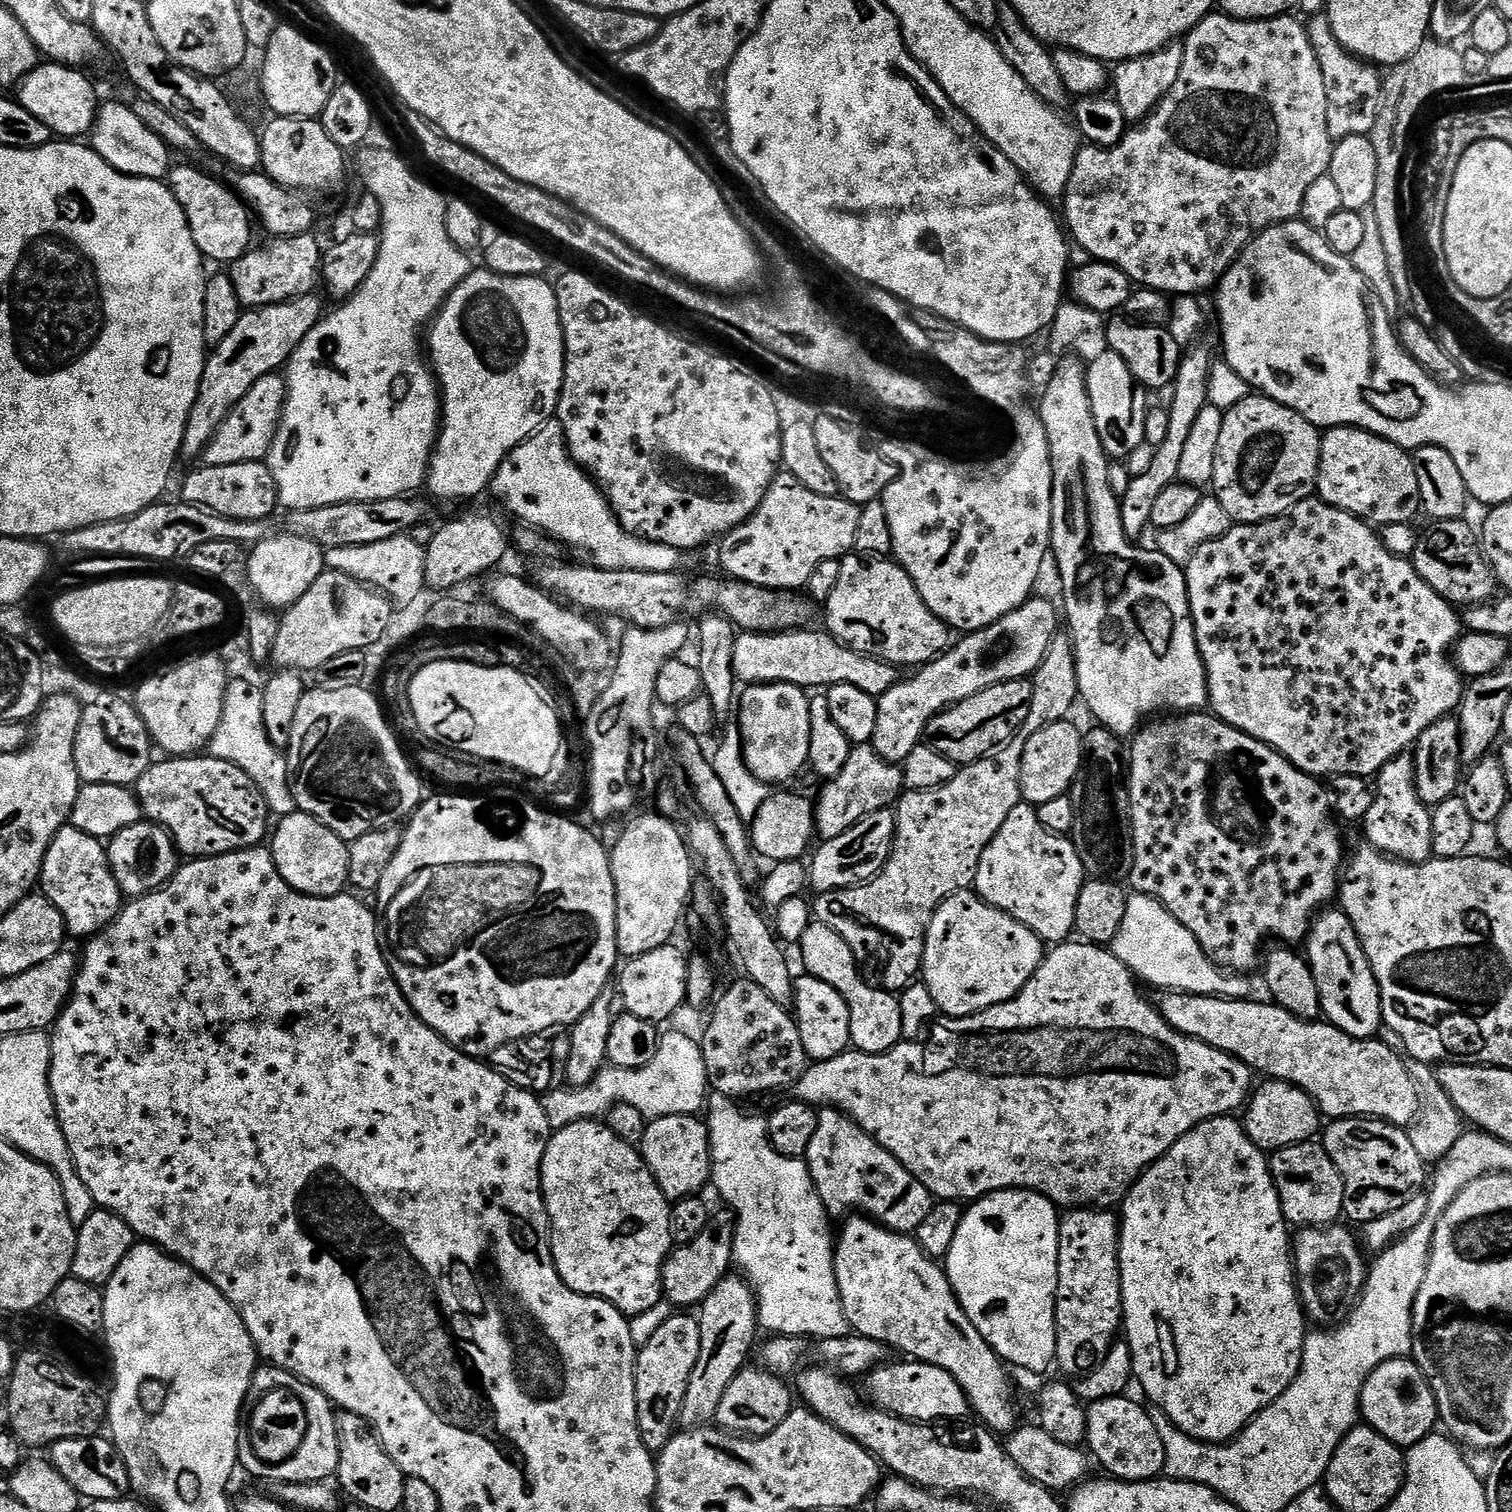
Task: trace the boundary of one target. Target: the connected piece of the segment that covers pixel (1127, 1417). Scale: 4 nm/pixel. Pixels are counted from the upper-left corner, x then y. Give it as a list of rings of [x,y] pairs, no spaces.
[[[1121,1394],[1119,1396],[1111,1396],[1110,1398],[1106,1398],[1105,1400],[1094,1400],[1091,1401],[1087,1405],[1086,1411],[1088,1413],[1088,1421],[1086,1422],[1086,1434],[1084,1435],[1084,1439],[1086,1441],[1087,1451],[1090,1453],[1092,1451],[1092,1456],[1097,1460],[1098,1463],[1101,1464],[1102,1467],[1105,1468],[1107,1475],[1109,1477],[1115,1478],[1117,1480],[1126,1480],[1129,1484],[1137,1484],[1138,1482],[1142,1482],[1143,1480],[1154,1480],[1157,1479],[1163,1473],[1164,1463],[1166,1462],[1166,1454],[1163,1452],[1163,1444],[1161,1438],[1159,1438],[1158,1430],[1154,1426],[1154,1422],[1152,1421],[1151,1411],[1146,1407],[1143,1408],[1140,1404],[1135,1404],[1132,1400],[1127,1400],[1127,1395]]]

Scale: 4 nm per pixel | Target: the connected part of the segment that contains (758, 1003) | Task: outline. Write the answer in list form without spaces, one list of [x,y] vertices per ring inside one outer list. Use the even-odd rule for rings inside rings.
[[[747,978],[739,979],[719,993],[708,1029],[702,1035],[711,1091],[741,1098],[772,1092],[775,1088],[791,1089],[810,1063],[798,1034],[796,1018],[785,1005],[774,1002],[762,986]]]

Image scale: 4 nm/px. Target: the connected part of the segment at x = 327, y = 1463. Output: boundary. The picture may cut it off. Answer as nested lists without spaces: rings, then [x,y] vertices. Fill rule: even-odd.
[[[271,1366],[257,1367],[256,1373],[252,1375],[252,1385],[248,1391],[246,1401],[249,1409],[258,1406],[264,1395],[270,1394],[271,1391],[279,1388],[286,1388],[291,1392],[295,1392],[298,1399],[301,1400],[302,1406],[305,1408],[306,1414],[306,1432],[302,1454],[292,1456],[290,1459],[280,1464],[267,1464],[260,1461],[258,1455],[254,1452],[254,1446],[251,1445],[251,1434],[248,1430],[240,1433],[240,1459],[239,1467],[244,1468],[252,1476],[257,1476],[260,1480],[272,1480],[276,1484],[289,1484],[290,1482],[325,1482],[331,1481],[336,1476],[336,1471],[340,1465],[340,1447],[338,1446],[338,1426],[336,1418],[337,1409],[331,1400],[326,1398],[326,1394],[322,1394],[322,1390],[318,1390],[314,1386],[307,1384],[305,1380],[299,1380],[294,1374],[290,1374],[281,1368]]]

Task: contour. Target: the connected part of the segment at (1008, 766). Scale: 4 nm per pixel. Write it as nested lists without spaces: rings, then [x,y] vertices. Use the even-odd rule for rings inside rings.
[[[1058,632],[1051,640],[1050,650],[1040,663],[1038,670],[1031,677],[1032,692],[1030,712],[1022,722],[1022,726],[995,752],[975,760],[972,764],[963,765],[950,782],[938,786],[934,790],[921,792],[905,791],[895,805],[896,841],[892,843],[890,858],[884,868],[871,880],[856,885],[854,888],[839,888],[833,892],[822,892],[815,897],[811,905],[815,923],[830,926],[830,930],[838,930],[842,938],[846,938],[846,946],[856,956],[857,961],[865,962],[873,956],[876,960],[888,960],[880,972],[879,987],[893,994],[903,993],[909,984],[917,979],[920,963],[924,957],[924,939],[932,916],[948,896],[955,892],[971,889],[976,883],[978,862],[986,850],[986,846],[998,834],[1002,822],[1010,815],[1010,810],[1022,802],[1020,794],[1020,771],[1022,770],[1022,754],[1026,742],[1038,730],[1048,724],[1069,717],[1070,710],[1079,697],[1077,686],[1076,656],[1073,653],[1071,637],[1067,633]]]

